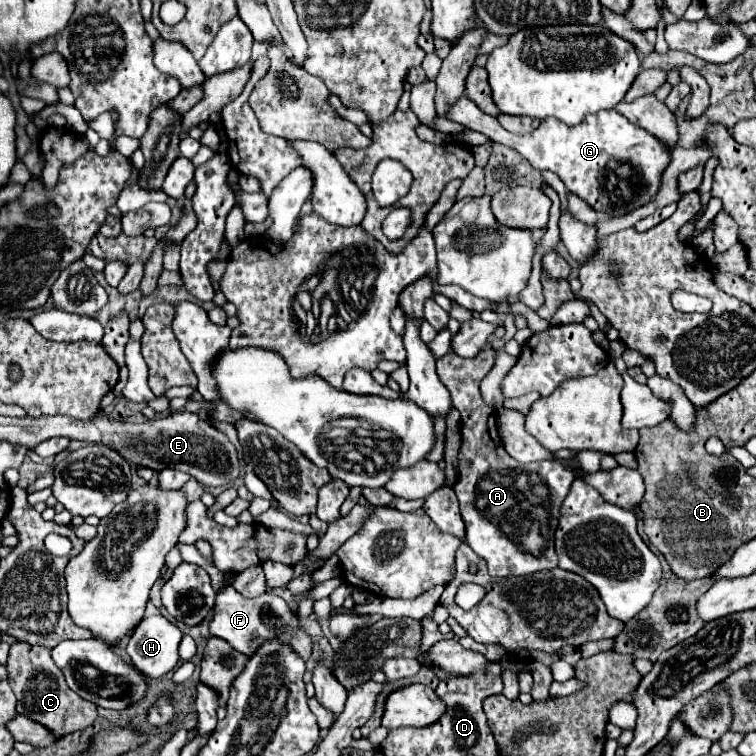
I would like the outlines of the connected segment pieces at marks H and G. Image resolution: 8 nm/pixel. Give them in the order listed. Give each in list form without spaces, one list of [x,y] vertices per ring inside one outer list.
[[[163,615],[147,617],[135,627],[127,645],[127,655],[141,673],[159,679],[177,667],[181,637],[183,633],[179,627]]]
[[[461,95],[445,113],[447,119],[487,135],[491,141],[517,149],[537,171],[553,171],[565,189],[583,199],[599,213],[623,217],[655,199],[661,185],[661,175],[671,163],[671,149],[655,135],[629,123],[615,109],[591,113],[579,125],[567,127],[555,117],[541,121],[539,129],[529,135],[515,135],[501,127],[496,117],[491,117],[467,97]]]

